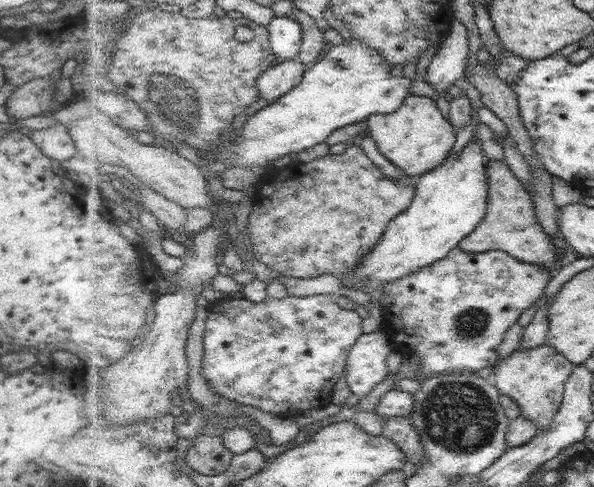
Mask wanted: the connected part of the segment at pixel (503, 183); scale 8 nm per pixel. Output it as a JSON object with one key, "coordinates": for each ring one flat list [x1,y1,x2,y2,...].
{"coordinates":[[506,158,488,160,488,184,490,184,491,202,488,216,470,236,460,243,468,252,506,251,522,261,542,266,554,266,556,254,550,235,540,225,539,216,534,212,531,188,523,184,513,172]]}

